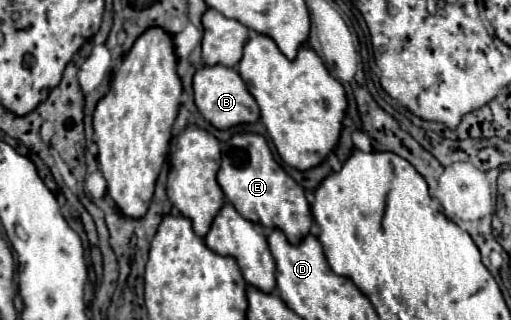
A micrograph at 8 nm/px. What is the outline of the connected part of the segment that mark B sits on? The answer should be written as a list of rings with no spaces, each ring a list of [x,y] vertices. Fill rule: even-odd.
[[[203,66],[197,70],[193,78],[193,90],[195,90],[195,104],[203,118],[215,126],[217,130],[229,130],[239,124],[253,124],[259,120],[259,106],[251,92],[247,90],[245,82],[241,80],[239,72],[227,66]]]

